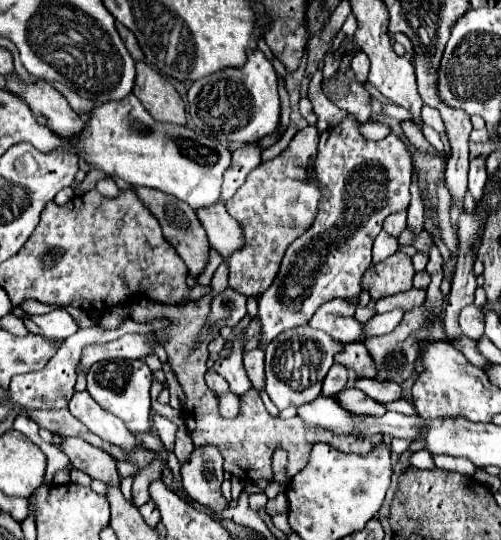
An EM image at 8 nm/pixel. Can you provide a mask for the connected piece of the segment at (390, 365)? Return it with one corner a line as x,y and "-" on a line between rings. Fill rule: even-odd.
417,306
409,312
405,312
403,324
399,324
399,328
395,328
395,332
389,332
387,336
373,336
371,340
365,342
367,350
371,352
371,358
375,360
375,366
379,368
377,380
389,380
389,382
401,384
411,374
415,374
417,348
423,338
427,338
431,334
435,340
447,340
447,334
441,326
441,318
435,318
435,324
427,324
427,320
429,320
429,314
427,314
425,306

